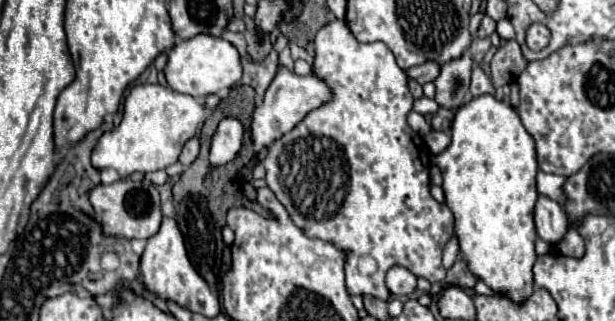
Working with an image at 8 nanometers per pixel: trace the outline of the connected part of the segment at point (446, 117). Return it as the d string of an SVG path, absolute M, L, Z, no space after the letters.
M440 109L440 111L432 117L432 129L434 129L434 131L444 131L444 133L448 133L448 129L450 129L450 111L448 111L448 109Z

